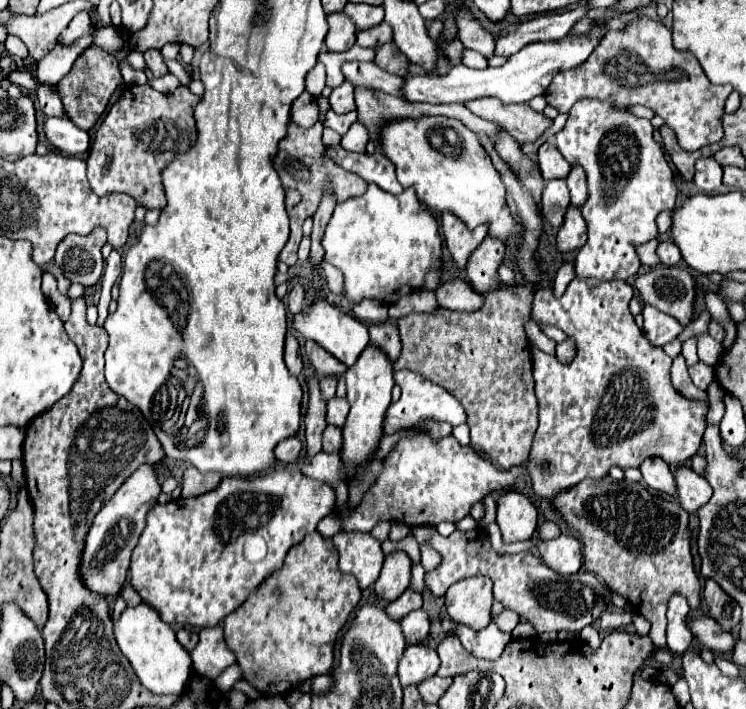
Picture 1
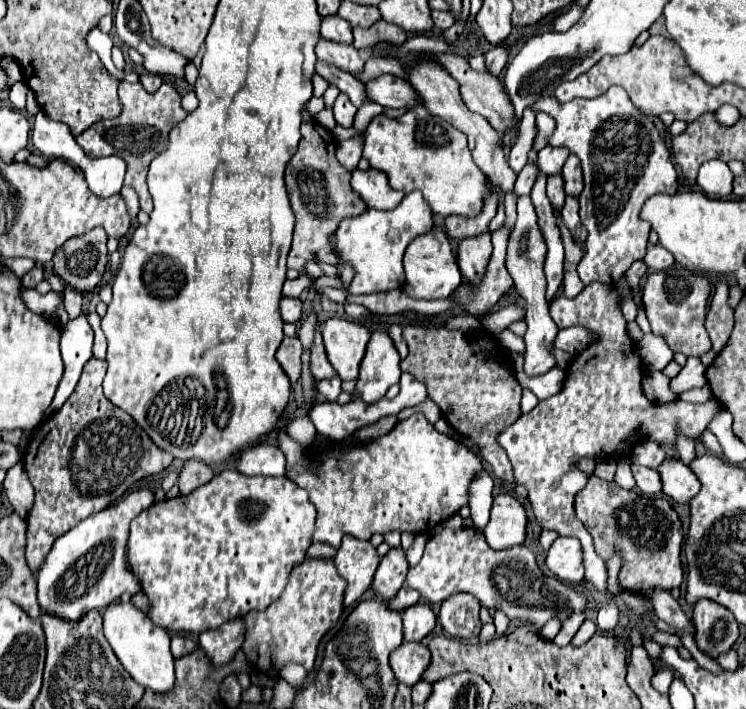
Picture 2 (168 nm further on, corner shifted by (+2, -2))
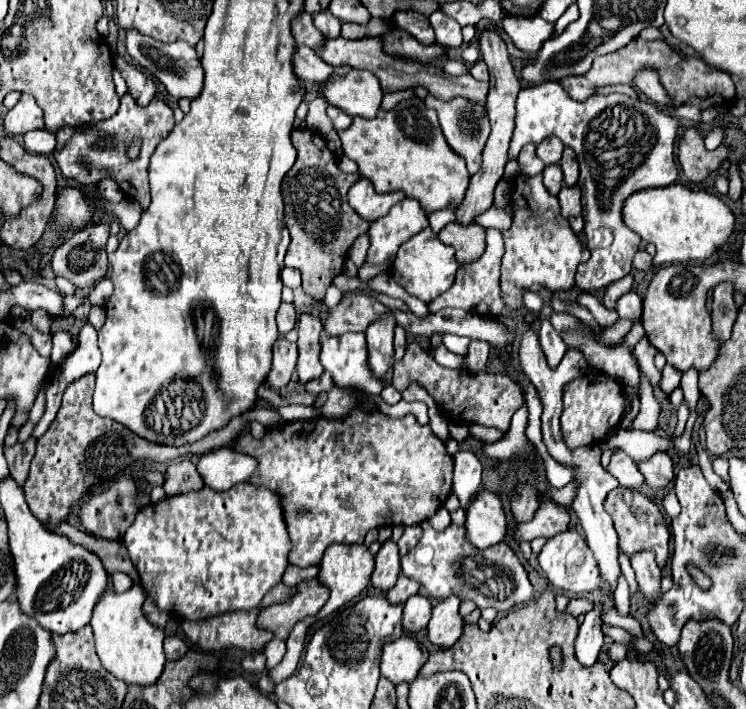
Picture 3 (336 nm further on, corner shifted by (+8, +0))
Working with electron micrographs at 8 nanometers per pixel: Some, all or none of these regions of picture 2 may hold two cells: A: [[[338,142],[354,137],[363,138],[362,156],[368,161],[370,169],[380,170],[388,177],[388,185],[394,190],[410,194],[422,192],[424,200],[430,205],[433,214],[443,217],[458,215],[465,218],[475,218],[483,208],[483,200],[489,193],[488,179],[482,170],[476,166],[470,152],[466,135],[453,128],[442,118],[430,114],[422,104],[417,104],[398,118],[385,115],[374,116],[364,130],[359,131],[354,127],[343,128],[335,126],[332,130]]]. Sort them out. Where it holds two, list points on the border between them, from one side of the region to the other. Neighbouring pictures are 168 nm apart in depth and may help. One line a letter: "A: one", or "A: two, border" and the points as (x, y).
A: one

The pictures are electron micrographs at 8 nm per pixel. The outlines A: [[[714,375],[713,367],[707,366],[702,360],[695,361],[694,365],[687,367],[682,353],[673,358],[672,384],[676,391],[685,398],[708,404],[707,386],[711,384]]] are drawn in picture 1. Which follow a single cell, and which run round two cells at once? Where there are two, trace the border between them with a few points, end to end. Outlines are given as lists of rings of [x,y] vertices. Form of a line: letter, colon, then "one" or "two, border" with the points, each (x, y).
A: two, border (687, 367), (691, 381), (701, 390), (706, 391)

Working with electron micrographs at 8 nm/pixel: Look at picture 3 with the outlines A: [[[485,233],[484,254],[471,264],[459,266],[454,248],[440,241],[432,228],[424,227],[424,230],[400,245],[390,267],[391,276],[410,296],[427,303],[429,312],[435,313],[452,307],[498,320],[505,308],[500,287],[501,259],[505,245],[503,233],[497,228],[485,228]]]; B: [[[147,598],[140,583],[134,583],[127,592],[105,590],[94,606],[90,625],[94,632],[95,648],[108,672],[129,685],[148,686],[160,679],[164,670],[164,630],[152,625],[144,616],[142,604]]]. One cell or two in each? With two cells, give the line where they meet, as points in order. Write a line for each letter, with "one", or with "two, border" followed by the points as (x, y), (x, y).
A: two, border (459, 266), (455, 271), (451, 286), (426, 302)
B: one

